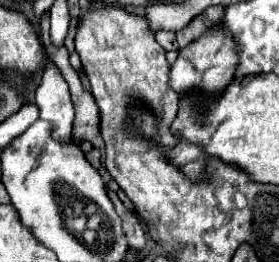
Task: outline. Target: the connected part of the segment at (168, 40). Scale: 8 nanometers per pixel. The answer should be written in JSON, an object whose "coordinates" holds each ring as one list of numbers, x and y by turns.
{"coordinates":[[157,32,155,40,165,48,165,50,179,50,177,48,177,40,175,40,175,32]]}

